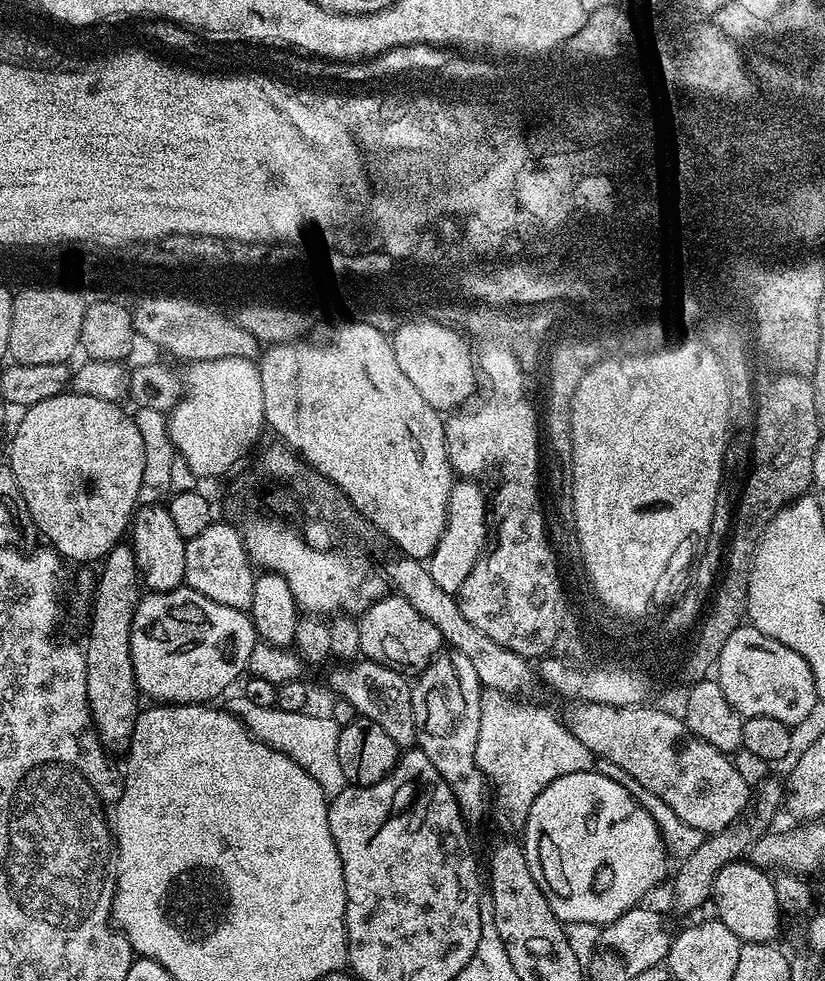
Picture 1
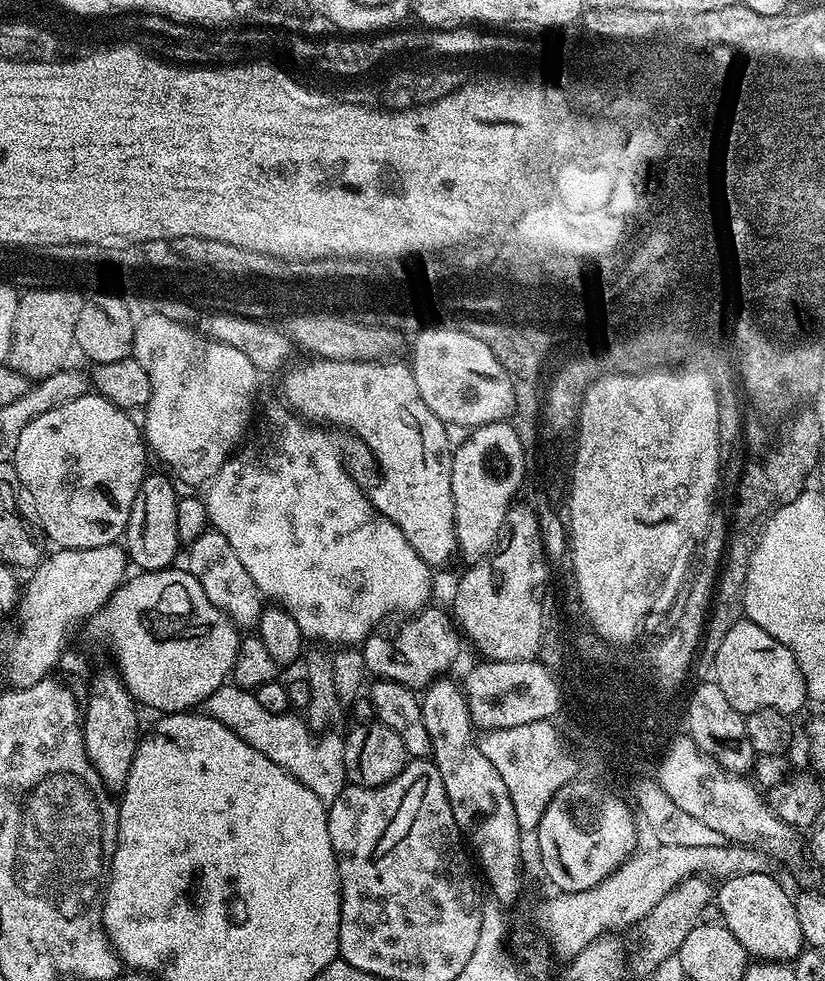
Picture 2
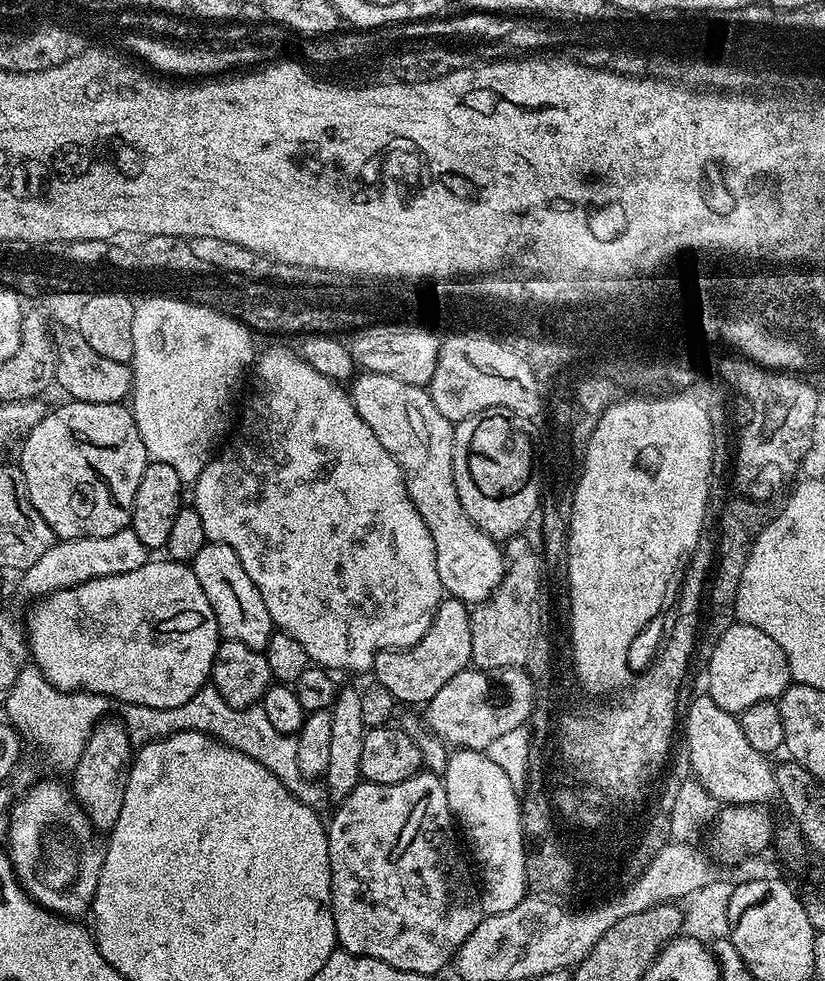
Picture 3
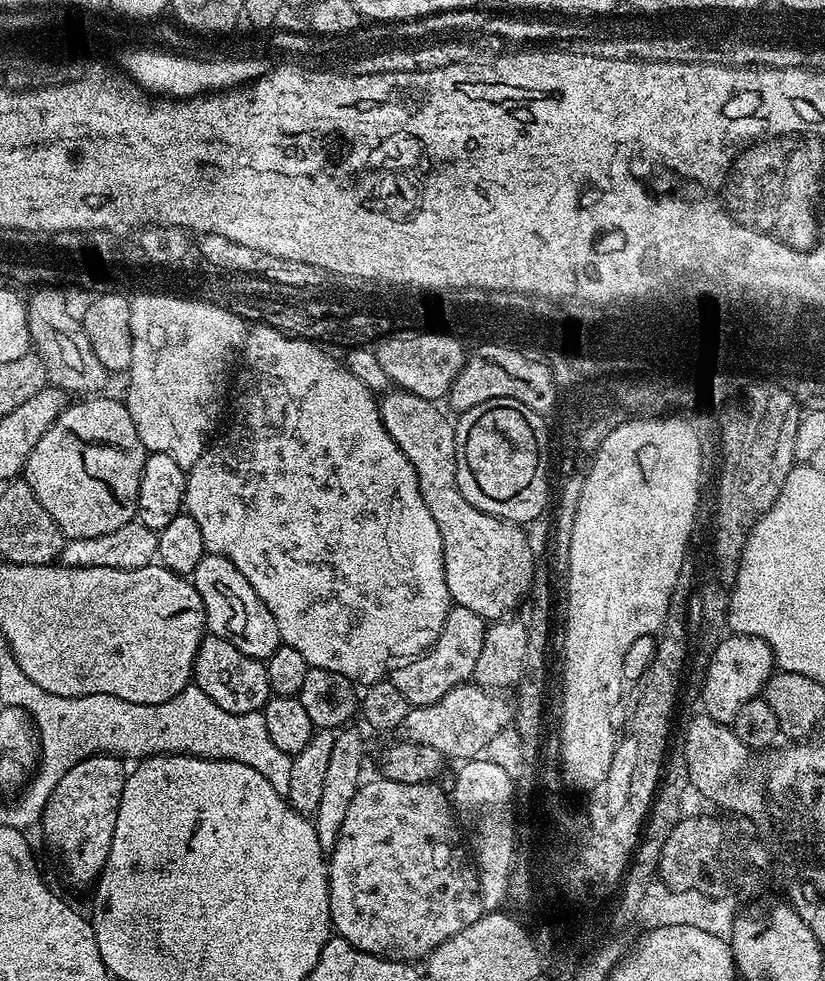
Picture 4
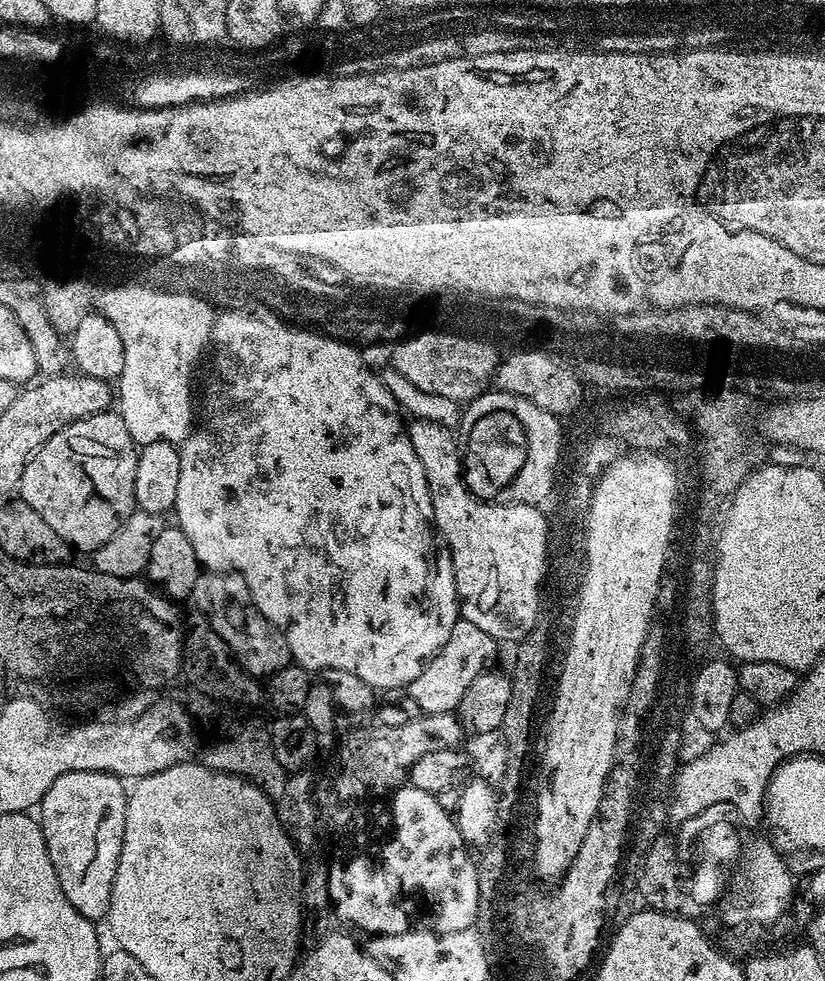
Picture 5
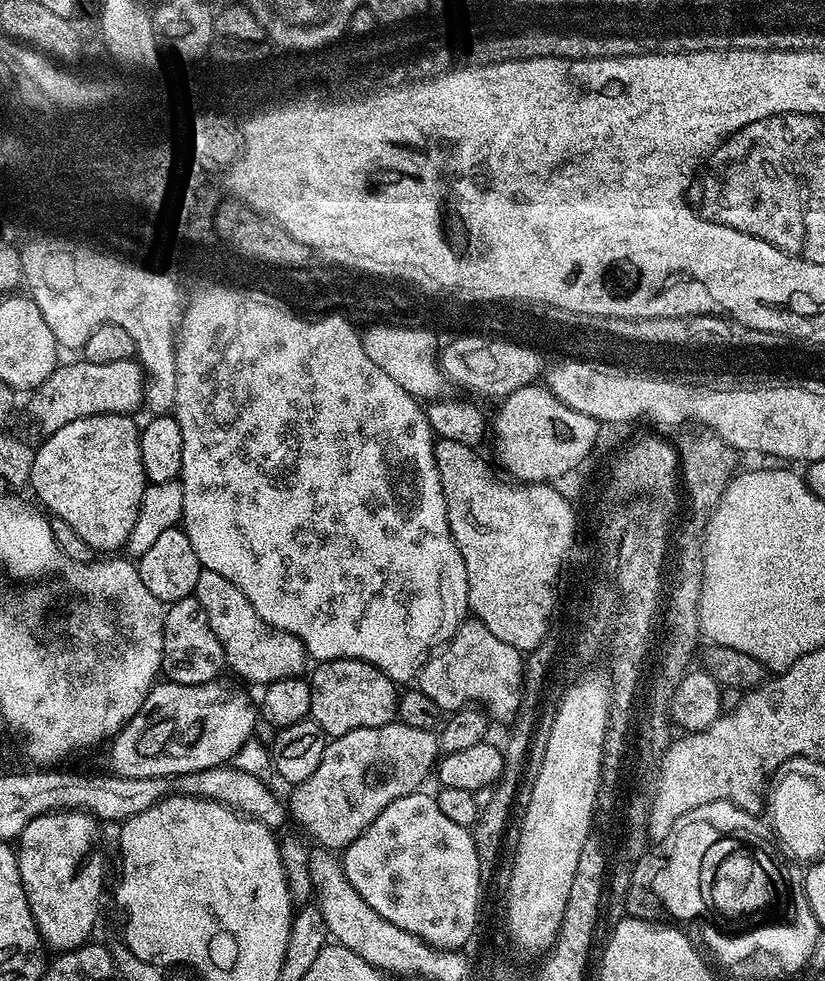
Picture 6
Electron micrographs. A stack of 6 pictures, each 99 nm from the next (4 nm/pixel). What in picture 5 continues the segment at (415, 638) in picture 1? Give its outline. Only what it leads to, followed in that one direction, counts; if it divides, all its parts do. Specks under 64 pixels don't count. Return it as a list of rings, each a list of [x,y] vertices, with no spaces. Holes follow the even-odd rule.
[[[457,619],[454,630],[450,630],[450,638],[446,638],[446,646],[438,650],[438,654],[428,662],[422,674],[418,674],[418,678],[414,678],[414,682],[408,685],[408,693],[418,702],[423,713],[455,713],[470,682],[474,682],[478,674],[489,671],[491,664],[488,663],[495,658],[496,648],[498,641],[490,634],[486,634],[486,630],[474,626],[474,622],[469,620]]]

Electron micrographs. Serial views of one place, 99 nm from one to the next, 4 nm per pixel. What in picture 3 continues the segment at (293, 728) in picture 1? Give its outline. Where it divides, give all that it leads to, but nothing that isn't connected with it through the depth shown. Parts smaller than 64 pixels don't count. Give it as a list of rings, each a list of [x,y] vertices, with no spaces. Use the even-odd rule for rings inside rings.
[[[205,686],[180,706],[151,708],[125,704],[122,711],[122,723],[133,745],[149,744],[175,732],[201,732],[219,744],[246,754],[246,758],[254,758],[254,762],[262,762],[262,766],[266,766],[266,770],[270,770],[270,774],[274,774],[274,778],[278,778],[278,782],[282,782],[282,786],[286,786],[286,790],[293,792],[306,806],[319,809],[320,803],[328,800],[328,789],[323,783],[319,779],[307,780],[299,769],[295,735],[274,730],[273,723],[266,718],[266,710],[261,706],[235,708],[222,698],[222,694],[218,694],[216,688]]]

